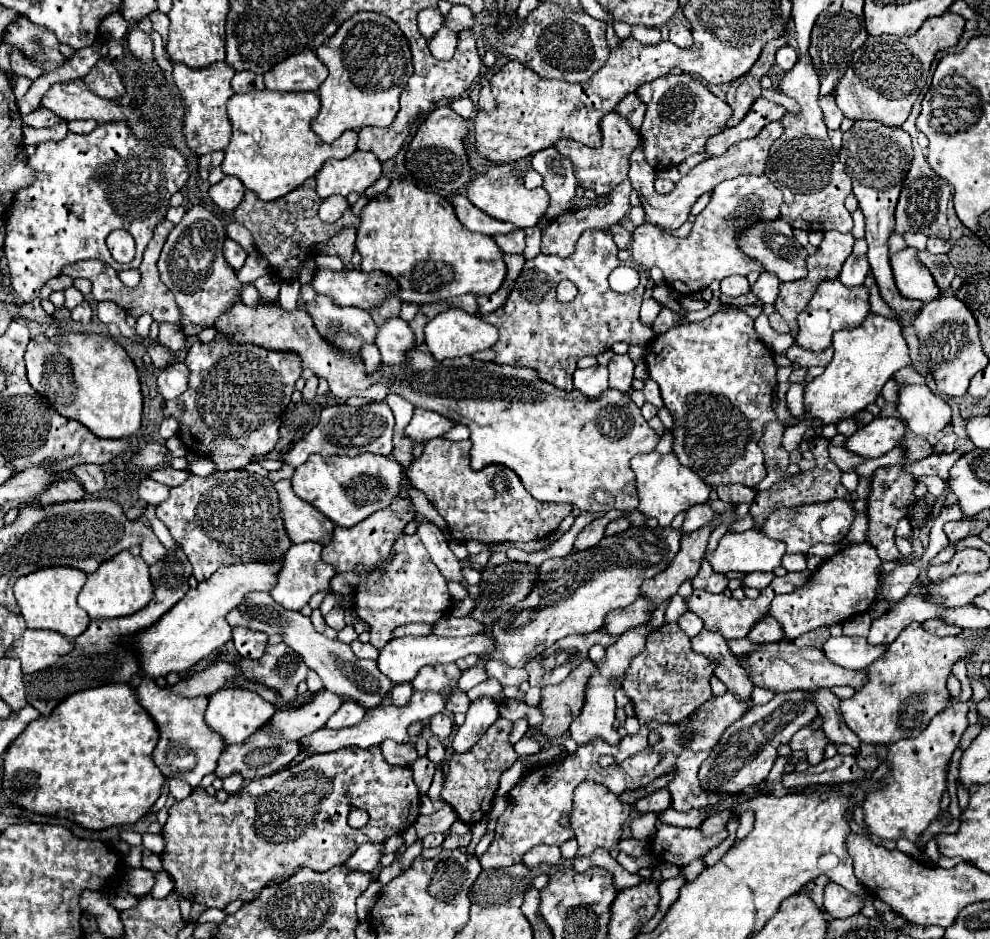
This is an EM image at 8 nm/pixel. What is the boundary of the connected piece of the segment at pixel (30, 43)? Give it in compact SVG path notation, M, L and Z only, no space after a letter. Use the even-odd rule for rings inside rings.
M18 16L4 34L4 42L18 48L32 64L44 70L44 74L58 70L68 60L60 52L60 40L54 32L32 24L28 18Z

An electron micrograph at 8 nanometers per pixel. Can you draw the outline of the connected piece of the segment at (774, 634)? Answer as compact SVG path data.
M764 616L760 618L752 630L748 632L748 638L756 644L770 644L770 642L780 642L782 640L782 630L780 630L780 624L770 618L770 616Z

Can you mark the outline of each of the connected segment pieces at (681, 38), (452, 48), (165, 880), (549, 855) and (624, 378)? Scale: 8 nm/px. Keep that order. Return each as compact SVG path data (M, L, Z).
M672 26L670 28L670 42L674 42L680 48L688 48L688 46L692 46L692 34L684 26Z
M442 26L440 34L436 34L436 38L432 38L432 42L428 42L428 48L438 60L450 60L456 52L456 42L458 42L456 32Z
M154 872L154 876L155 885L150 892L152 896L158 899L168 896L170 890L172 890L172 880L168 878L168 874L166 874L166 872Z
M538 845L529 850L522 858L522 862L529 868L543 863L556 865L561 858L560 849L557 846Z
M614 354L610 364L610 388L616 388L620 392L628 392L632 388L632 374L634 374L634 362L628 358L628 354L618 356Z

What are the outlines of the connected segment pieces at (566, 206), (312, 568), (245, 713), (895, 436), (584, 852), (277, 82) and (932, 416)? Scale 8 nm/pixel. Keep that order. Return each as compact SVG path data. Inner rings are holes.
M550 146L532 156L532 168L544 178L544 190L550 194L546 218L552 220L568 212L576 196L576 178L568 158L564 158L556 148Z
M306 542L306 544L292 544L290 550L286 552L284 556L284 562L282 562L282 570L278 574L278 582L276 586L270 590L270 596L280 604L284 606L286 610L296 610L300 612L310 596L314 592L320 592L320 590L328 590L330 588L330 580L332 576L336 574L332 570L332 566L324 564L322 558L320 558L320 552L322 552L322 546L318 542Z
M234 686L234 688L218 690L216 694L210 696L206 722L208 726L212 726L212 730L216 730L224 738L226 744L238 744L238 742L244 742L248 736L252 736L258 728L262 728L272 718L274 712L276 712L274 704L264 700L260 694Z
M874 418L864 428L856 430L848 440L846 448L864 456L878 458L894 450L906 436L906 424L900 418Z
M582 782L574 790L574 812L570 818L578 840L578 858L590 856L596 848L604 848L608 852L614 850L624 836L622 824L626 824L628 818L630 818L630 804L620 802L618 796L614 796L606 786L600 786L596 782Z
M310 50L298 52L272 66L264 74L264 82L268 90L278 92L316 92L320 84L326 80L328 68L318 60L318 56Z
M902 386L898 390L898 402L896 408L900 412L900 418L908 424L908 430L918 436L932 436L940 432L950 422L950 406L934 392L928 390L928 386Z

